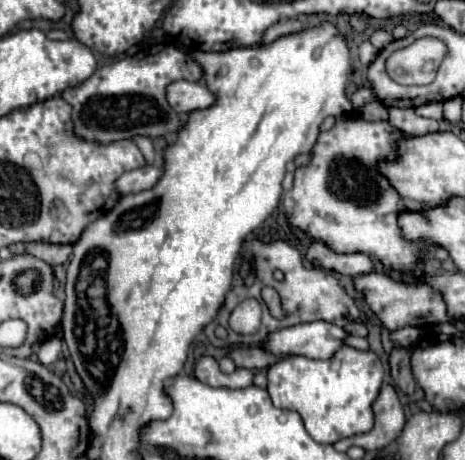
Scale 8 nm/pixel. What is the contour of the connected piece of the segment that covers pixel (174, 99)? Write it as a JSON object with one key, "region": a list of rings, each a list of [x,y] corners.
{"region":[[[177,80],[167,86],[167,102],[177,114],[203,110],[215,102],[215,96],[203,82]]]}

